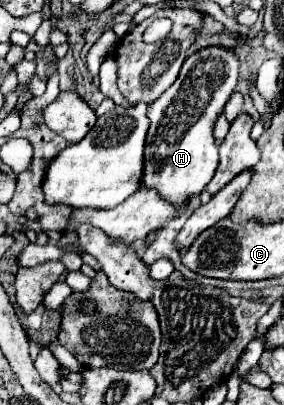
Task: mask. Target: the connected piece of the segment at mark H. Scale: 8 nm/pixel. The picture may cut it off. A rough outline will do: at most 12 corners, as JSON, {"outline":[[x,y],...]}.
{"outline":[[222,47],[148,105],[140,185],[174,207],[218,167],[212,125],[238,83]]}

